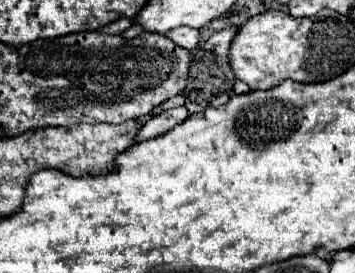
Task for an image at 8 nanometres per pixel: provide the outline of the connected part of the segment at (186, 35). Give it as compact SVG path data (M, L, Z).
M176 27L172 31L166 33L166 37L170 41L174 41L178 47L184 47L184 49L194 49L198 39L200 39L200 31L198 29L192 29L192 27Z

